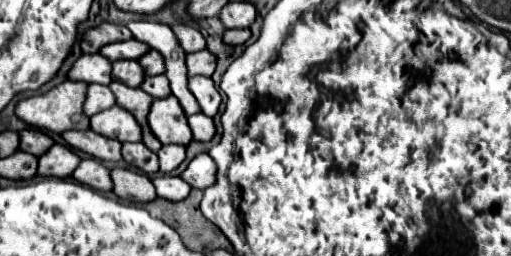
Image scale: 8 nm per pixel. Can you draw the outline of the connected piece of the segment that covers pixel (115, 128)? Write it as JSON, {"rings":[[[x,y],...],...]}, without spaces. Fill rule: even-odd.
{"rings":[[[117,105],[103,109],[101,113],[95,113],[89,119],[89,123],[95,133],[117,139],[121,143],[123,141],[141,141],[141,127],[137,125],[135,117]]]}

